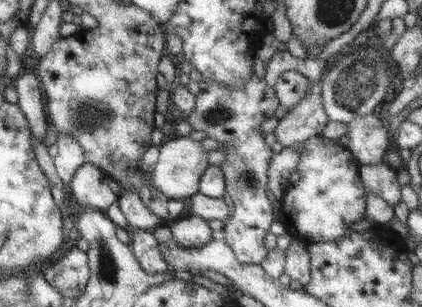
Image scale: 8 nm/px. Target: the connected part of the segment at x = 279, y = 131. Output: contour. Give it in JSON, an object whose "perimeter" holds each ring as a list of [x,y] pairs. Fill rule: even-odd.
{"perimeter":[[[311,80],[307,96],[279,120],[273,133],[283,147],[296,148],[307,139],[322,133],[330,119],[321,95],[321,80]]]}

